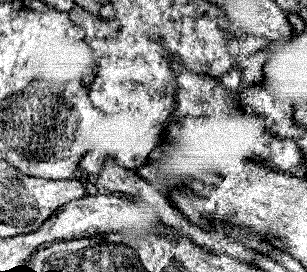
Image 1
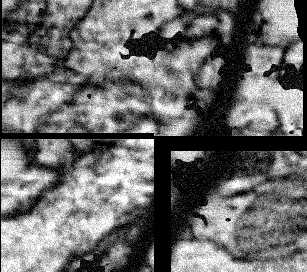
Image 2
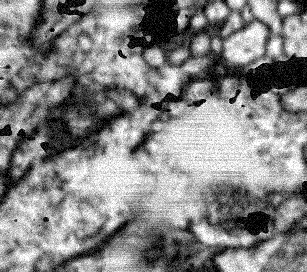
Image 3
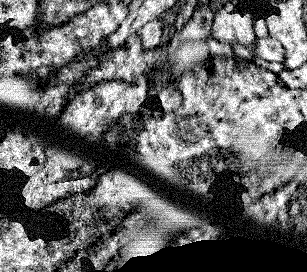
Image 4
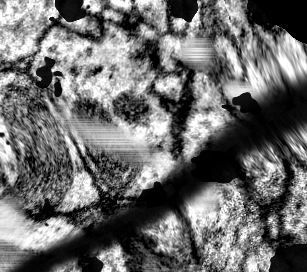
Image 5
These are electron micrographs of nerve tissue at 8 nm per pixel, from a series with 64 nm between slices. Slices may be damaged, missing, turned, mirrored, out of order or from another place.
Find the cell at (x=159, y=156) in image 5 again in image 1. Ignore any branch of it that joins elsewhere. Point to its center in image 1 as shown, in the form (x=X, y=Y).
(x=9, y=90)

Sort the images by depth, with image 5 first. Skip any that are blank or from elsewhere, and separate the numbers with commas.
5, 4, 3, 2, 1

